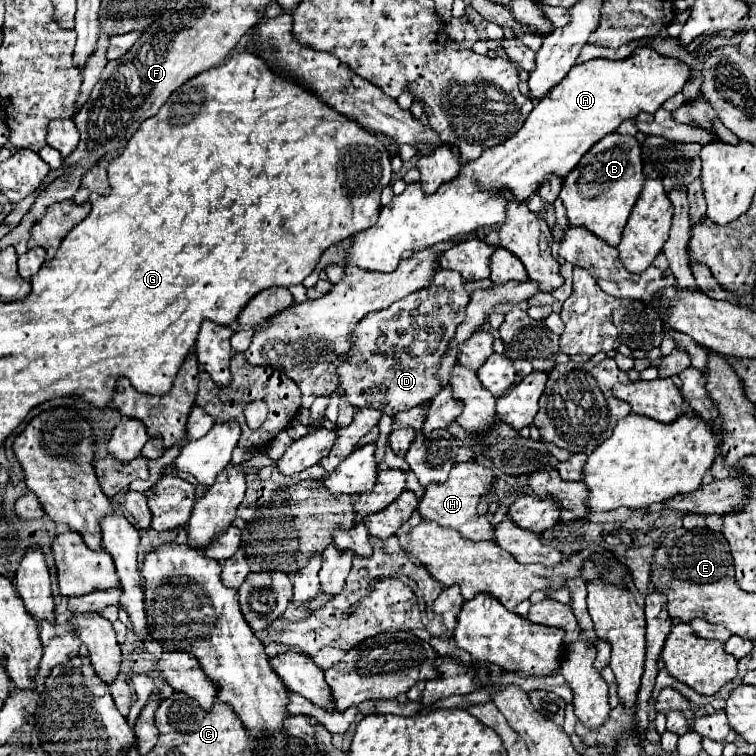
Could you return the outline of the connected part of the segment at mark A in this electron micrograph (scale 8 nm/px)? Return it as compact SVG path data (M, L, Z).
M638 47L628 59L622 59L622 61L592 59L592 61L574 65L570 73L564 77L564 81L556 85L546 97L542 97L534 105L526 123L514 137L510 137L508 141L496 147L486 149L476 161L464 163L458 177L442 185L434 195L424 195L418 183L408 185L402 195L394 195L394 199L386 207L382 207L378 223L354 235L354 243L348 249L344 263L358 265L360 269L366 269L366 271L390 273L398 267L404 251L414 251L414 249L420 251L434 243L448 241L460 235L468 235L480 227L492 227L492 225L502 223L506 219L506 203L508 203L502 195L504 191L512 191L518 203L528 201L528 197L534 195L540 189L540 185L548 181L552 175L564 179L578 165L582 155L590 151L590 147L598 143L602 137L606 137L608 133L614 133L622 125L622 121L634 119L642 111L654 113L656 109L660 109L666 99L682 91L688 79L690 79L690 69L684 61L658 55L650 47Z

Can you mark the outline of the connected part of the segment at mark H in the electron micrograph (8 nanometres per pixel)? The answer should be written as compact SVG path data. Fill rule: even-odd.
M456 463L452 467L446 483L426 487L424 497L420 501L420 507L418 507L418 513L422 515L422 519L456 529L460 533L460 537L464 537L464 539L472 539L472 541L494 539L492 521L486 515L480 515L476 511L480 499L490 493L494 481L496 481L496 473L488 467L482 467L478 463Z

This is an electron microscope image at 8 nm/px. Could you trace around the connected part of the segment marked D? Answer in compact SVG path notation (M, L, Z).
M438 269L434 277L434 285L430 289L412 293L406 299L396 301L390 305L386 311L370 313L370 317L364 317L356 325L356 339L352 343L352 351L348 353L348 359L340 365L340 387L344 389L346 399L354 407L372 407L388 415L396 415L400 411L408 411L412 407L422 405L424 401L434 399L442 385L438 379L438 369L442 355L446 353L450 341L454 339L456 327L464 321L466 317L466 305L470 297L464 289L464 281L458 273L448 271L448 269Z

